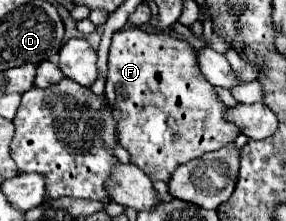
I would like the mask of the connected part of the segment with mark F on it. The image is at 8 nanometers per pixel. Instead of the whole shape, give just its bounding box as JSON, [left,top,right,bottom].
[106,27,240,183]

